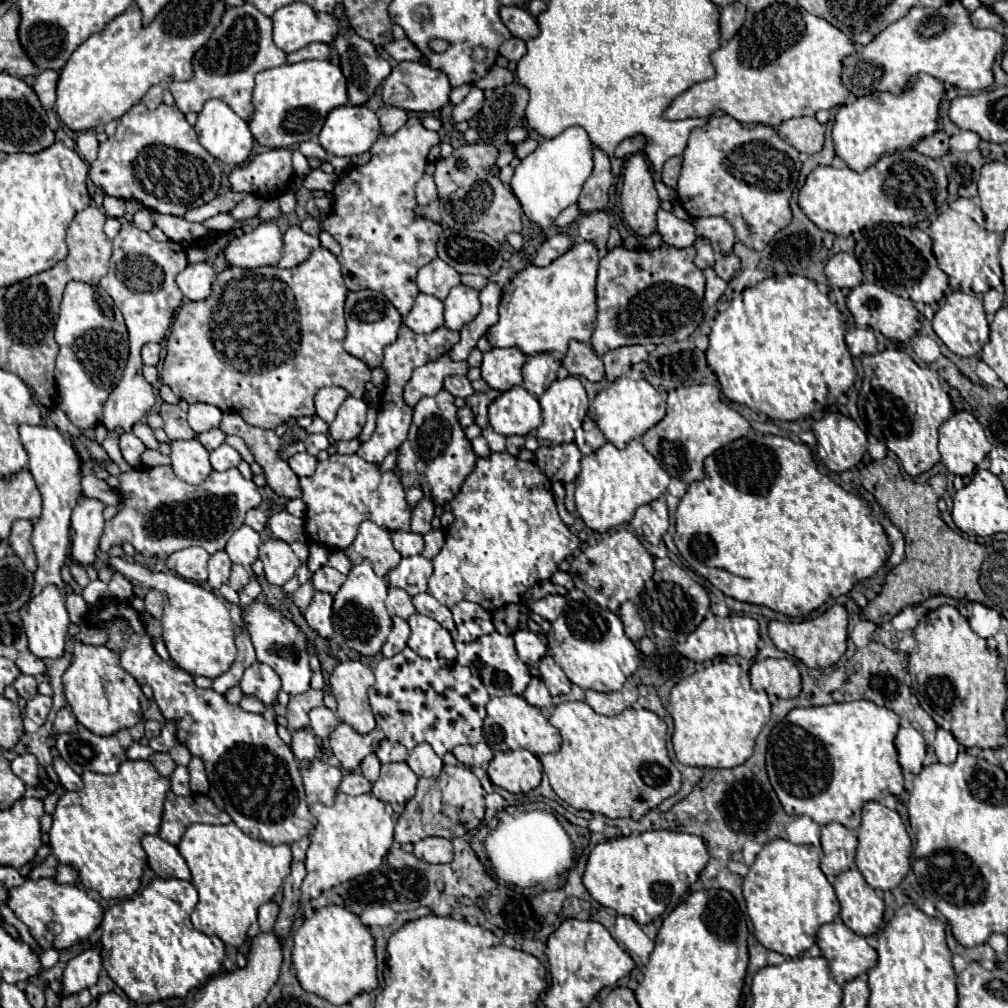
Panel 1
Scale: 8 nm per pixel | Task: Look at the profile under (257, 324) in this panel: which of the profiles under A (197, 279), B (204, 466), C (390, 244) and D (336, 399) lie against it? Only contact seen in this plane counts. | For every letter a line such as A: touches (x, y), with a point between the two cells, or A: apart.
A: touches (210, 292)
B: apart
C: touches (342, 276)
D: touches (327, 386)

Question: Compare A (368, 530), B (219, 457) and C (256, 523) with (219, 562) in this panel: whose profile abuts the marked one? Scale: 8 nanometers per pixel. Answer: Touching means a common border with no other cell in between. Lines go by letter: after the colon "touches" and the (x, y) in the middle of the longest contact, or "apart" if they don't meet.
A: apart
B: apart
C: apart

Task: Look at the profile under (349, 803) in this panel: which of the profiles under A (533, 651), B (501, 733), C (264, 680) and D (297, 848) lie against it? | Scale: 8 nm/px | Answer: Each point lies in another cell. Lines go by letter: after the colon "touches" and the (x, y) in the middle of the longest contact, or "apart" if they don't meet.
A: apart
B: apart
C: apart
D: touches (307, 848)

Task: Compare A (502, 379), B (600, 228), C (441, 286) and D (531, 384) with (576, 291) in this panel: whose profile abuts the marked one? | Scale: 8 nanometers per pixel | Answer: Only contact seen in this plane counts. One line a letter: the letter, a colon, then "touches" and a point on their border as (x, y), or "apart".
A: touches (512, 347)
B: touches (589, 241)
C: apart
D: touches (546, 352)

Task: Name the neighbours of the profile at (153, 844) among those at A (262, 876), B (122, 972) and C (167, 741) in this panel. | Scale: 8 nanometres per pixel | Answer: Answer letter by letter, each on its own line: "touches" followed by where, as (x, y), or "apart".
A: touches (185, 861)
B: touches (173, 876)
C: apart

